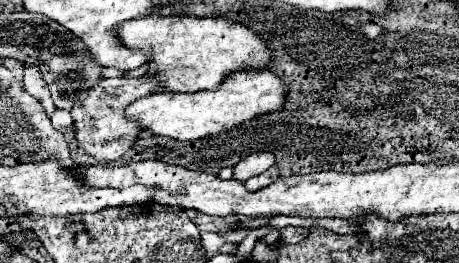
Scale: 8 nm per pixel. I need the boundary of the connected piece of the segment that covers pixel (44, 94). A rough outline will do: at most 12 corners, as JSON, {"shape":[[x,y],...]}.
{"shape":[[36,65],[24,67],[24,87],[52,115],[50,89]]}

